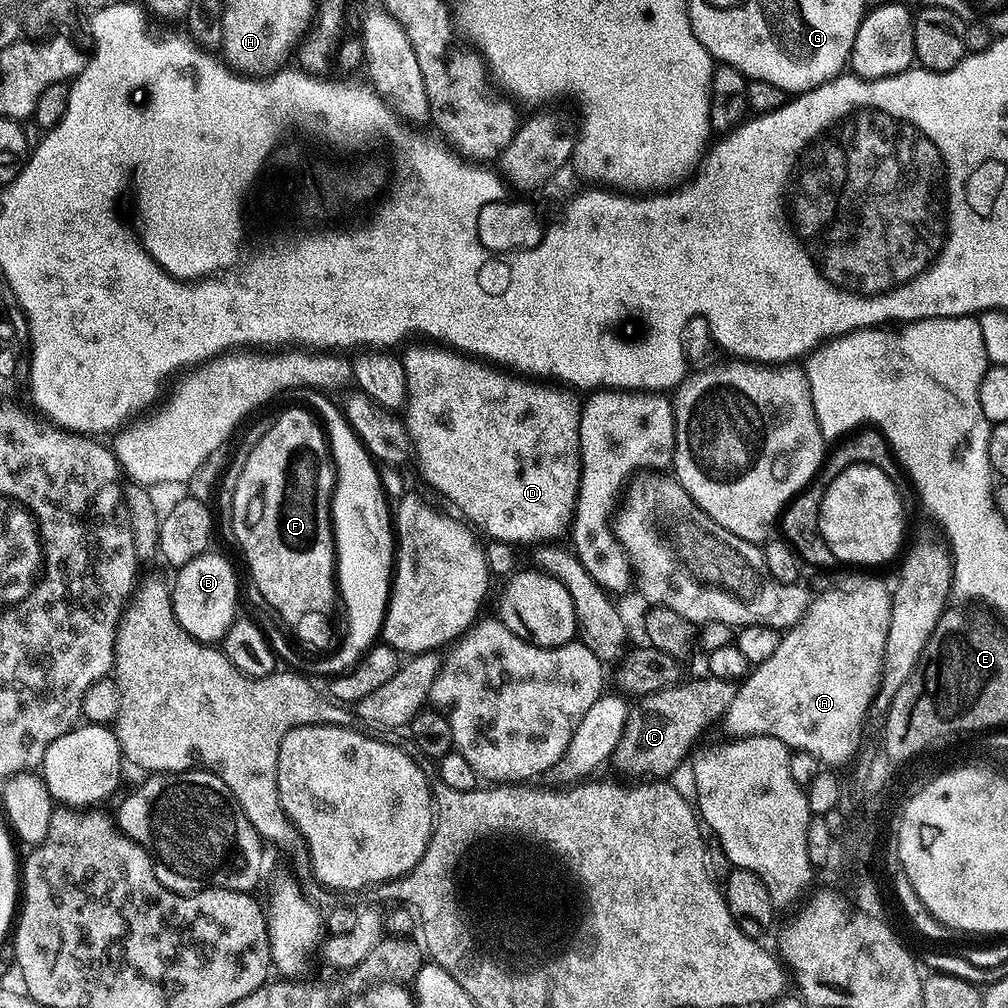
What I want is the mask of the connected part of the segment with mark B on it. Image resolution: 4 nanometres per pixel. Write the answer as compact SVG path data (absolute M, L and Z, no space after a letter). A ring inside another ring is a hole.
M215 550L203 552L198 558L175 569L176 581L171 581L172 609L186 634L204 644L223 641L226 630L238 618L236 612L236 572L232 564Z

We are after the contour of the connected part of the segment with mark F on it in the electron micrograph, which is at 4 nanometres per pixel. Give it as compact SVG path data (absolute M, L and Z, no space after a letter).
M304 406L286 409L272 425L265 427L259 442L248 449L246 466L242 466L238 486L234 486L234 543L248 563L252 584L268 596L270 603L276 604L278 611L284 612L284 620L296 631L297 638L312 648L333 647L332 611L338 608L336 545L332 531L335 486L336 469L332 467L326 433L317 417Z

